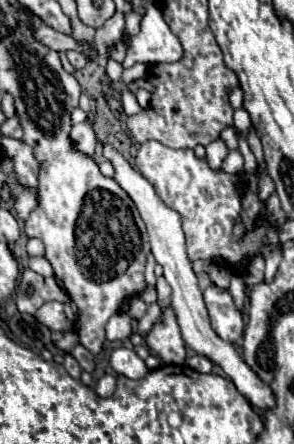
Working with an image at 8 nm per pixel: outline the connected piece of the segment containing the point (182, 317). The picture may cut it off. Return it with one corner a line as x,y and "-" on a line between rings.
104,144
104,156
114,164
114,180
128,192
128,196
134,200
146,228
148,228
148,236
150,236
150,246
152,246
152,254
156,258
156,262
164,268
164,278
172,288
172,308
176,312
180,330
182,330
182,338
184,342
196,352
202,354
206,358
210,358
214,364
218,364
236,384
238,392
244,394
256,408
260,410
268,410
274,406
274,396
270,392
270,388
266,384
262,384
262,380
250,370
250,366
242,360
242,356
234,350
232,344
224,342
212,328
210,328
210,320
208,320
208,312
202,300
202,292
198,286
198,278
190,266
190,260
186,256
186,246
184,246
184,232
182,232
182,222
180,222
180,214
176,210
170,210
168,206
162,204
162,200
156,196
152,184
138,172
134,170
110,144

